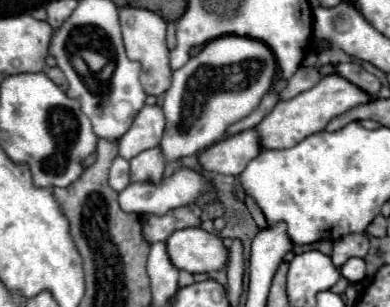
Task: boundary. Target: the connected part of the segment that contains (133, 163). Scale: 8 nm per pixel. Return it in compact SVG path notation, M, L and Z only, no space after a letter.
M160 147L138 153L134 159L130 159L130 169L132 169L132 181L158 183L164 175L164 155Z

